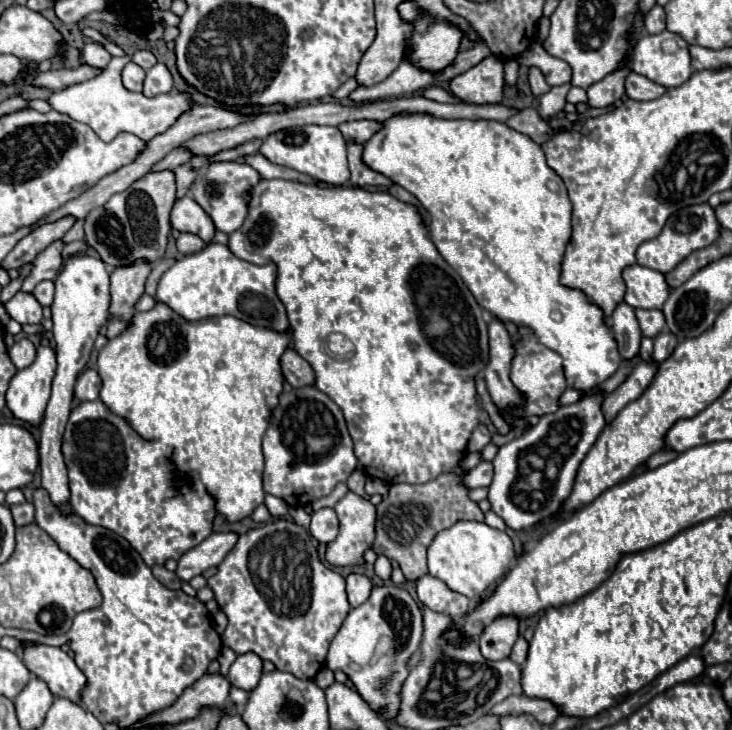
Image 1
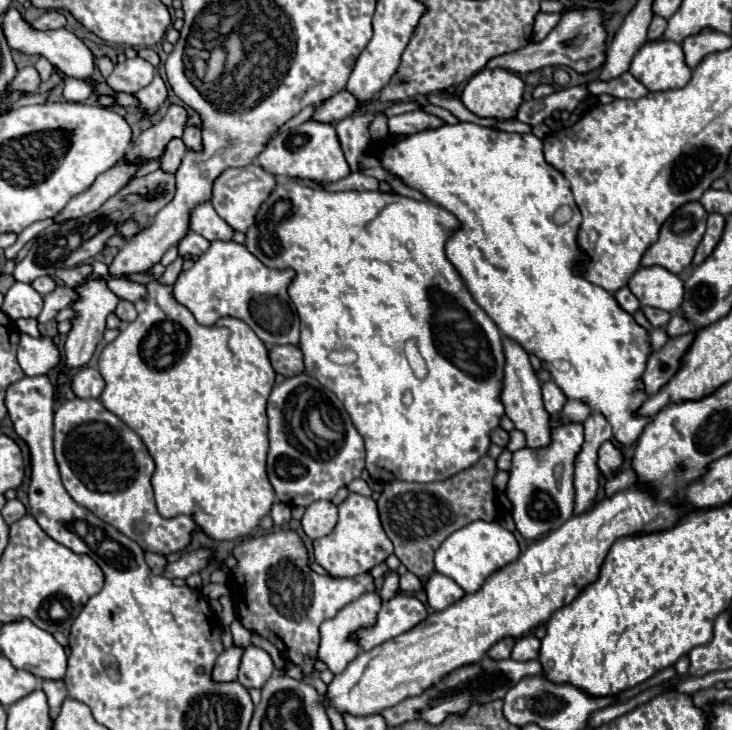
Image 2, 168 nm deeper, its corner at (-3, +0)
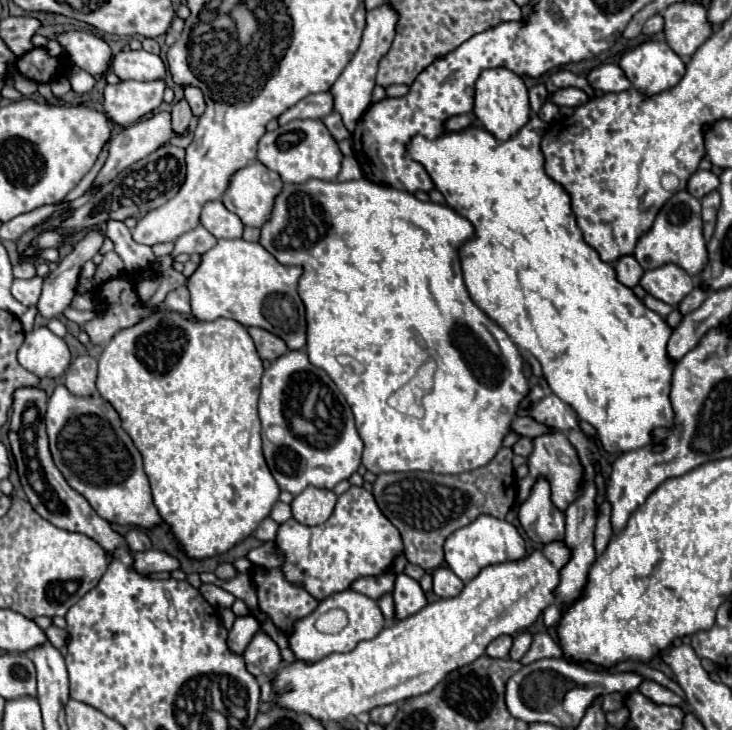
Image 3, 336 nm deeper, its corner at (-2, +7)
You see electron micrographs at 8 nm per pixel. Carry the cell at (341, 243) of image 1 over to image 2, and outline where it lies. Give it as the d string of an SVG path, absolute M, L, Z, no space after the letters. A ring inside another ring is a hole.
M287 180L287 182L279 182L277 190L267 198L267 202L263 202L263 206L261 206L261 210L259 210L259 214L257 214L257 222L255 222L255 224L249 228L249 232L247 232L247 244L245 244L247 250L249 250L251 254L255 254L265 266L277 268L277 270L293 268L293 270L297 272L295 278L293 278L293 282L291 282L291 286L289 286L289 296L291 296L291 300L293 300L293 304L295 304L295 308L297 308L297 312L299 312L299 320L301 320L301 350L303 350L303 356L305 356L305 372L307 372L309 376L317 378L317 380L319 380L323 386L327 386L329 390L333 390L335 396L343 402L345 410L349 412L349 416L351 416L351 420L353 420L353 426L357 428L357 432L359 432L359 434L363 436L363 440L365 440L365 448L367 448L367 472L371 474L371 478L375 478L375 480L379 480L379 482L391 482L391 480L435 482L435 480L447 480L447 478L451 478L451 476L455 476L455 474L459 474L459 472L471 468L481 456L487 454L487 450L489 450L489 446L491 446L491 430L499 426L499 422L501 422L501 418L503 418L503 414L505 414L503 402L499 400L499 398L501 398L501 388L503 388L503 368L505 368L503 340L501 340L499 328L497 328L495 322L483 312L483 308L477 306L477 302L471 298L469 290L465 288L461 276L457 274L455 266L453 266L453 264L447 260L447 256L445 256L445 242L447 242L449 236L451 236L455 230L459 230L459 228L461 228L459 220L457 220L451 212L447 212L445 208L441 208L441 206L437 206L437 204L433 204L433 202L417 202L417 200L413 200L413 198L405 198L405 196L399 196L399 194L381 194L381 192L355 192L355 190L351 190L351 192L327 192L327 190L323 190L323 188L311 188L311 186L305 186L305 184L297 184L297 182ZM413 336L417 338L419 352L421 352L421 356L425 358L425 362L427 362L427 366L429 366L429 376L427 376L425 380L415 378L415 374L413 374L413 370L411 370L411 366L409 366L409 362L407 362L407 358L405 358L405 352L403 352L405 340L409 340L409 338L413 338ZM335 350L352 350L352 352L354 352L352 353L352 363L347 364L347 360L336 360ZM405 390L413 390L413 404L411 404L411 406L403 406L403 402L401 402L401 396L403 396Z

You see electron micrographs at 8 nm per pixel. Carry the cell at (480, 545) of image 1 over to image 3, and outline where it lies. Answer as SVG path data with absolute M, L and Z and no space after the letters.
M480 515L470 525L456 529L444 543L446 565L464 583L474 579L480 573L480 569L484 569L486 565L494 565L494 563L502 563L502 561L516 561L516 559L522 559L524 555L526 555L526 547L524 547L524 539L518 533L518 529L512 523L496 519L492 515Z

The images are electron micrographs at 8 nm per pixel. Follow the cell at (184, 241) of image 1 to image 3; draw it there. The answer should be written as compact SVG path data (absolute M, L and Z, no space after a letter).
M202 225L194 227L192 231L180 235L174 243L174 255L180 255L180 253L206 253L208 249L212 249L216 245L216 237L206 231Z

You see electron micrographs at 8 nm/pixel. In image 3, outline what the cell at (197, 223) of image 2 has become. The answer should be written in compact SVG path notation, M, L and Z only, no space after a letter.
M210 201L204 205L202 215L200 215L200 223L214 235L214 237L222 237L222 239L236 239L242 237L242 221L238 215L234 215L232 211L228 211L222 201Z

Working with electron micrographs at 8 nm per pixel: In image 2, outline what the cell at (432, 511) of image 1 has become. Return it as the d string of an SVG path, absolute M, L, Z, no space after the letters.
M483 456L475 466L443 482L419 484L419 482L393 480L385 484L377 500L381 524L387 536L395 544L395 556L401 560L403 566L407 566L409 572L413 572L421 580L427 580L435 572L435 566L433 566L435 548L439 548L439 544L443 544L443 540L451 536L451 532L475 520L485 520L485 522L499 520L497 502L493 510L493 500L495 500L493 476L495 474L497 474L497 460L491 456Z

